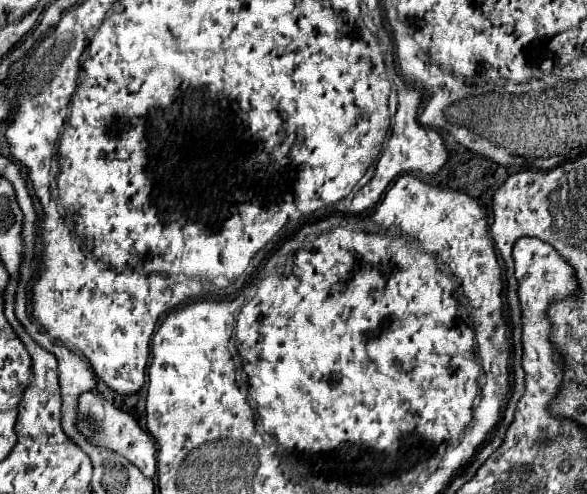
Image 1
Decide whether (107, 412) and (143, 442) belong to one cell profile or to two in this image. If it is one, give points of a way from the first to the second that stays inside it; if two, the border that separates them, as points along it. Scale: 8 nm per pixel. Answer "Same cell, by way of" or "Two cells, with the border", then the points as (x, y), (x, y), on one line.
Same cell, by way of (129, 422)

